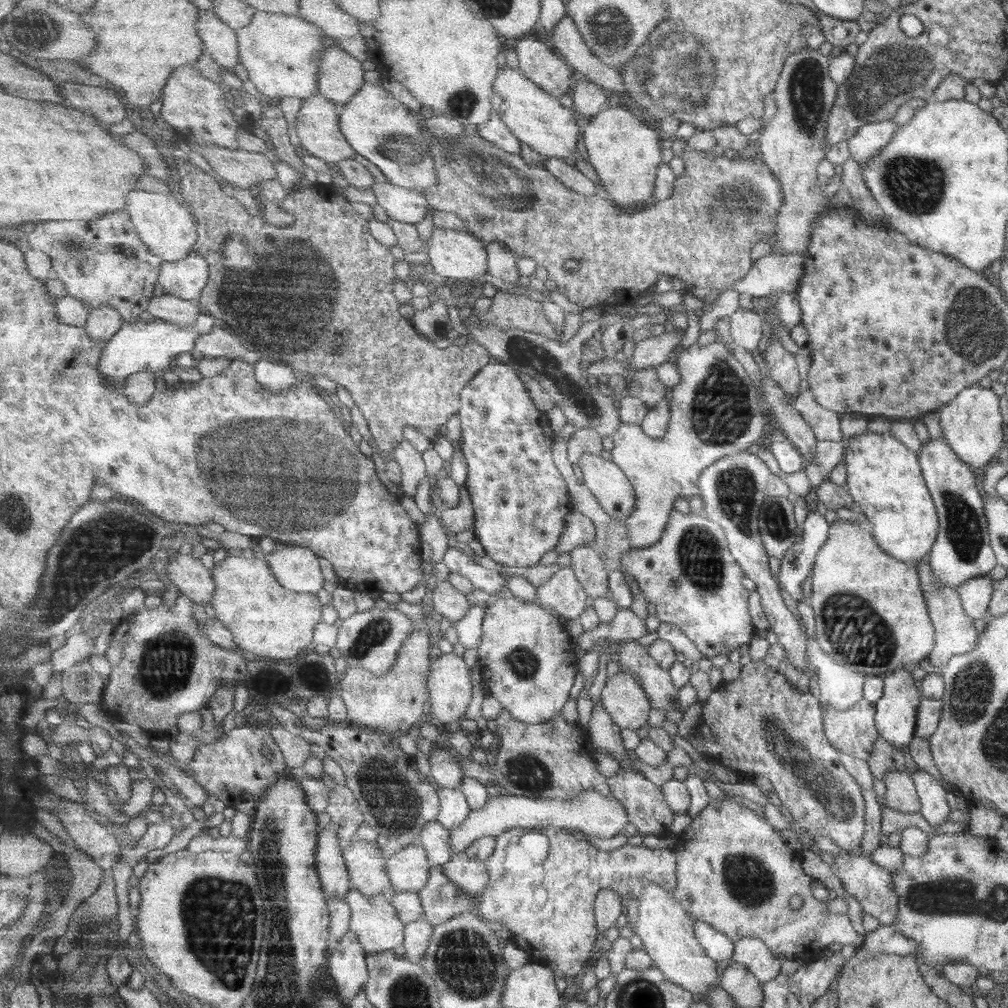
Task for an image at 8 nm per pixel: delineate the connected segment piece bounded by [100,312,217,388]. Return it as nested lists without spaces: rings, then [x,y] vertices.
[[[207,312],[201,313],[193,326],[181,328],[166,320],[154,317],[149,321],[135,321],[124,323],[119,332],[108,340],[100,360],[100,371],[108,378],[114,388],[125,388],[127,379],[137,372],[145,370],[153,373],[165,371],[173,358],[183,352],[196,353],[197,339],[204,334],[209,334],[217,322]]]

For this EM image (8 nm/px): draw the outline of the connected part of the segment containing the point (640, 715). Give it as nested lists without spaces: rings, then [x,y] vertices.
[[[630,672],[607,678],[601,700],[613,720],[622,728],[639,730],[648,726],[652,703],[644,686]]]

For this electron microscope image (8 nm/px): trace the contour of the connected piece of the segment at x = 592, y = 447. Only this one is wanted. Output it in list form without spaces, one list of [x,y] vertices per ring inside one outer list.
[[[576,428],[575,433],[568,439],[568,453],[574,471],[577,472],[579,483],[583,483],[584,472],[580,467],[584,454],[601,454],[603,452],[603,438],[592,428]]]

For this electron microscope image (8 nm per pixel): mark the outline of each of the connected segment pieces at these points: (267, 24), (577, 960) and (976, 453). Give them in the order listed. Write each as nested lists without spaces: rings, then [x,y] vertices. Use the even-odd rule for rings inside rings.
[[[257,11],[249,26],[236,31],[240,43],[240,63],[247,68],[250,81],[264,100],[278,101],[285,96],[295,96],[302,101],[319,92],[320,62],[325,52],[323,30],[299,15]]]
[[[545,827],[538,830],[546,834],[550,840],[550,853],[543,866],[529,866],[527,860],[519,854],[521,848],[521,836],[531,830],[526,828],[511,828],[507,832],[495,836],[495,852],[489,860],[484,863],[490,874],[490,881],[477,900],[477,914],[489,924],[509,924],[507,928],[515,936],[515,944],[524,950],[531,959],[541,959],[548,963],[548,967],[559,973],[567,980],[585,973],[587,966],[595,957],[595,942],[597,942],[598,924],[596,913],[593,908],[596,906],[596,898],[600,890],[613,888],[618,891],[624,901],[623,913],[627,914],[627,902],[630,896],[634,895],[636,902],[642,896],[645,887],[649,884],[657,883],[665,890],[673,893],[678,887],[679,879],[679,857],[676,850],[671,850],[662,845],[647,847],[647,845],[632,846],[626,844],[617,850],[603,850],[588,840],[577,840],[567,829],[559,827]]]
[[[973,383],[941,406],[937,414],[944,441],[964,465],[981,473],[989,461],[996,459],[999,446],[1004,440],[1005,426],[999,415],[998,396],[991,389]]]

